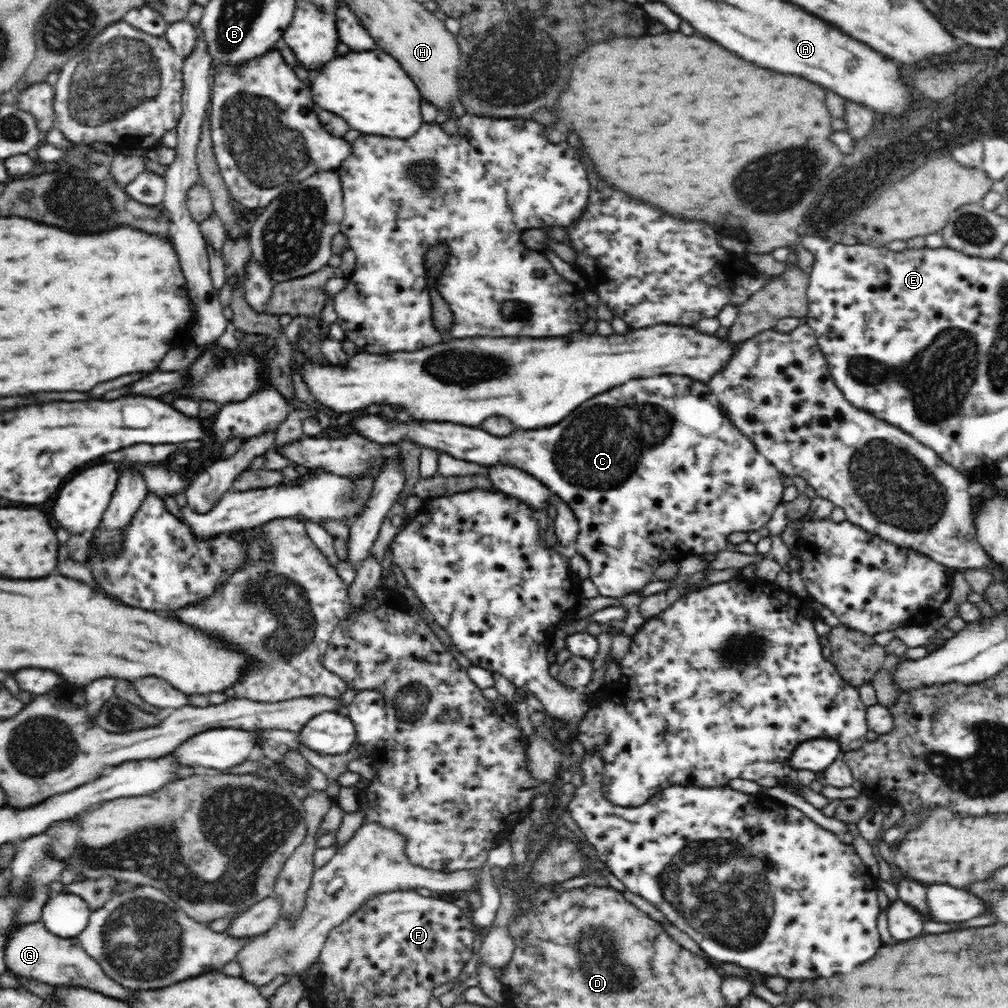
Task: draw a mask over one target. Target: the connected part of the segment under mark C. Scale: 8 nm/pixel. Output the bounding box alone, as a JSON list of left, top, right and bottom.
[348,373,787,599]

